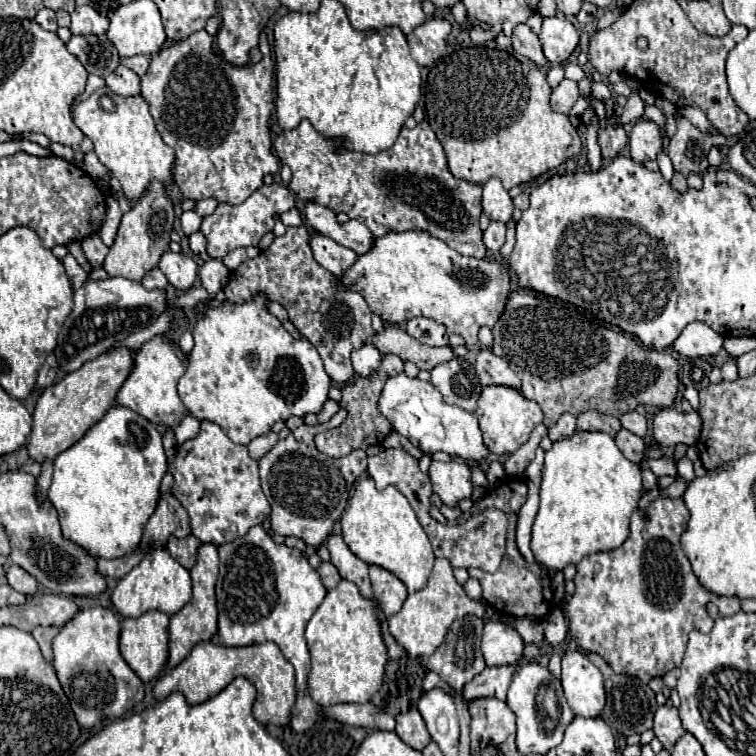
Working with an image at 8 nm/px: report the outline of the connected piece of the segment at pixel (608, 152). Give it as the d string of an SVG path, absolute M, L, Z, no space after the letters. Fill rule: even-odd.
M601 126L599 128L599 146L603 152L603 158L615 158L619 154L619 150L627 144L627 132L623 126Z

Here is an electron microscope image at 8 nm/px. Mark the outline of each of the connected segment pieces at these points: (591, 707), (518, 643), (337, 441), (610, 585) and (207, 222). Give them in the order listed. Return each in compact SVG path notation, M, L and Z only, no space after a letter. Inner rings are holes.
M575 650L563 656L561 684L573 714L597 718L603 712L605 708L603 676L583 652Z
M487 620L483 628L483 638L481 638L481 652L487 662L487 666L505 666L511 662L519 662L519 654L523 654L523 640L517 634L513 626L507 626L499 620Z
M387 354L387 356L383 356L381 366L379 366L379 370L375 374L371 374L369 378L359 376L353 382L345 384L343 390L341 390L343 398L341 398L339 404L341 404L341 408L347 410L347 418L339 428L333 428L329 432L321 432L321 434L315 436L317 450L331 456L331 458L341 458L341 456L347 456L349 452L353 452L357 448L367 450L373 444L383 444L383 440L387 438L387 418L379 414L377 400L379 400L379 394L383 390L383 382L391 374L399 374L399 372L403 372L403 360Z
M659 496L645 510L637 508L633 512L631 534L623 546L609 552L589 554L577 564L577 574L573 580L575 594L565 608L571 638L583 650L599 654L615 674L635 676L649 684L651 678L663 676L667 670L679 666L691 630L711 630L713 618L707 612L709 602L719 608L719 616L731 616L735 610L741 610L741 600L737 596L721 596L701 586L687 556L681 550L681 534L685 532L687 522L689 510L683 498Z
M265 184L259 190L255 190L245 202L233 206L233 204L219 204L217 210L203 218L201 234L207 240L207 254L215 260L221 260L227 252L241 248L241 246L257 246L259 240L273 230L275 222L281 218L281 214L295 208L295 194L285 184Z

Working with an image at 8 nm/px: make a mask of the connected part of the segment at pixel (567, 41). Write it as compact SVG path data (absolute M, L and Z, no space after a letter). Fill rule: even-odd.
M553 16L543 20L543 28L539 32L539 40L543 44L545 58L557 66L571 56L579 42L579 32L573 22L565 16Z

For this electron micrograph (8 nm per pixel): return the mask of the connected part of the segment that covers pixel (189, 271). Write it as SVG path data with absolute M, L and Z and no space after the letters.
M167 250L161 256L159 268L167 276L169 284L177 290L191 288L195 282L195 276L197 276L197 264L193 262L193 258L185 256L185 254L175 254L171 250Z

